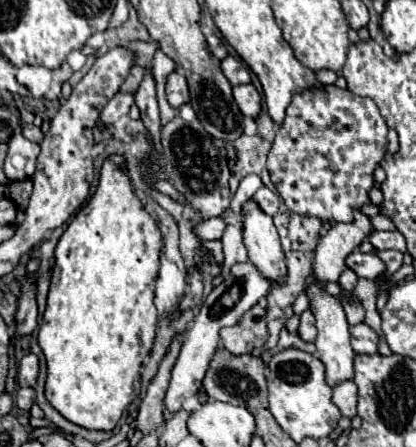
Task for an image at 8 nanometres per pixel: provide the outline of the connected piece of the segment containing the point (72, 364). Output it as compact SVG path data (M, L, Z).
M119 153L109 155L101 167L95 195L75 215L55 247L47 309L39 329L39 345L47 359L45 397L71 423L85 429L113 431L127 405L139 395L139 367L151 353L157 331L153 299L161 249L159 225L139 201L125 169L125 157Z

